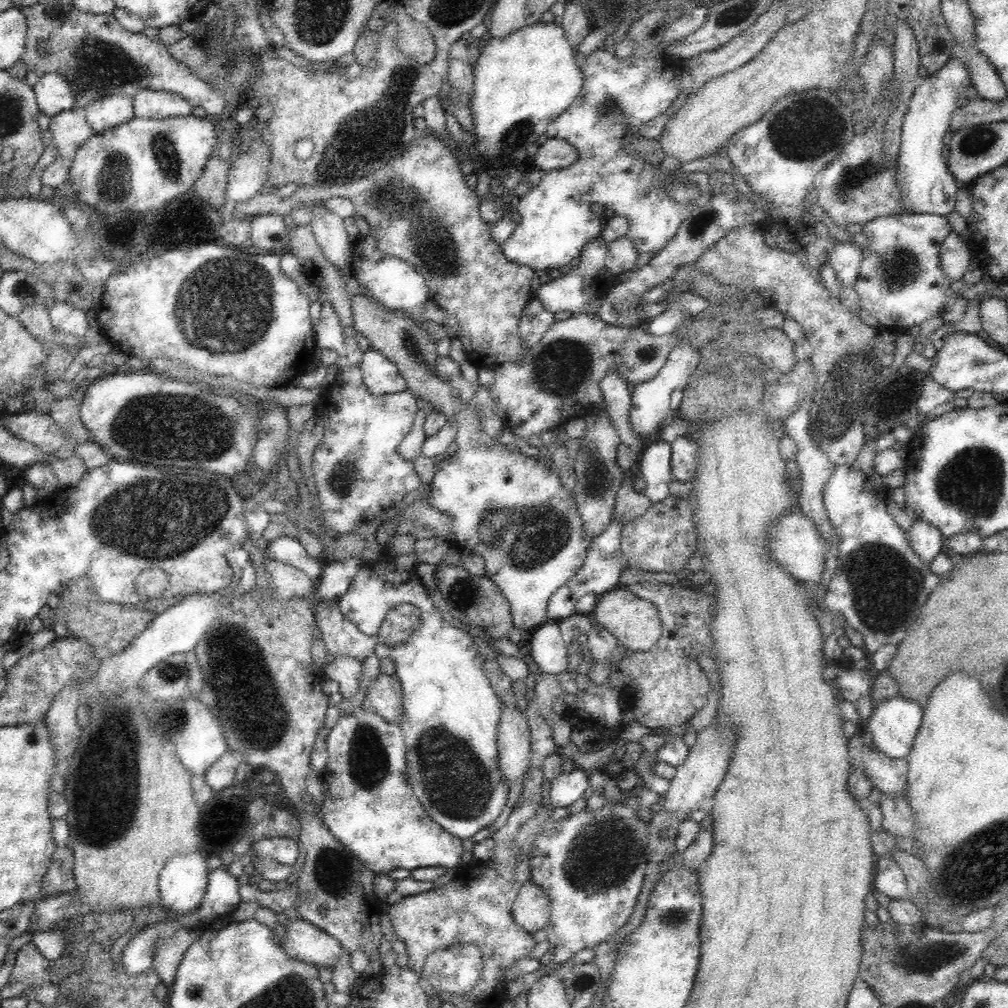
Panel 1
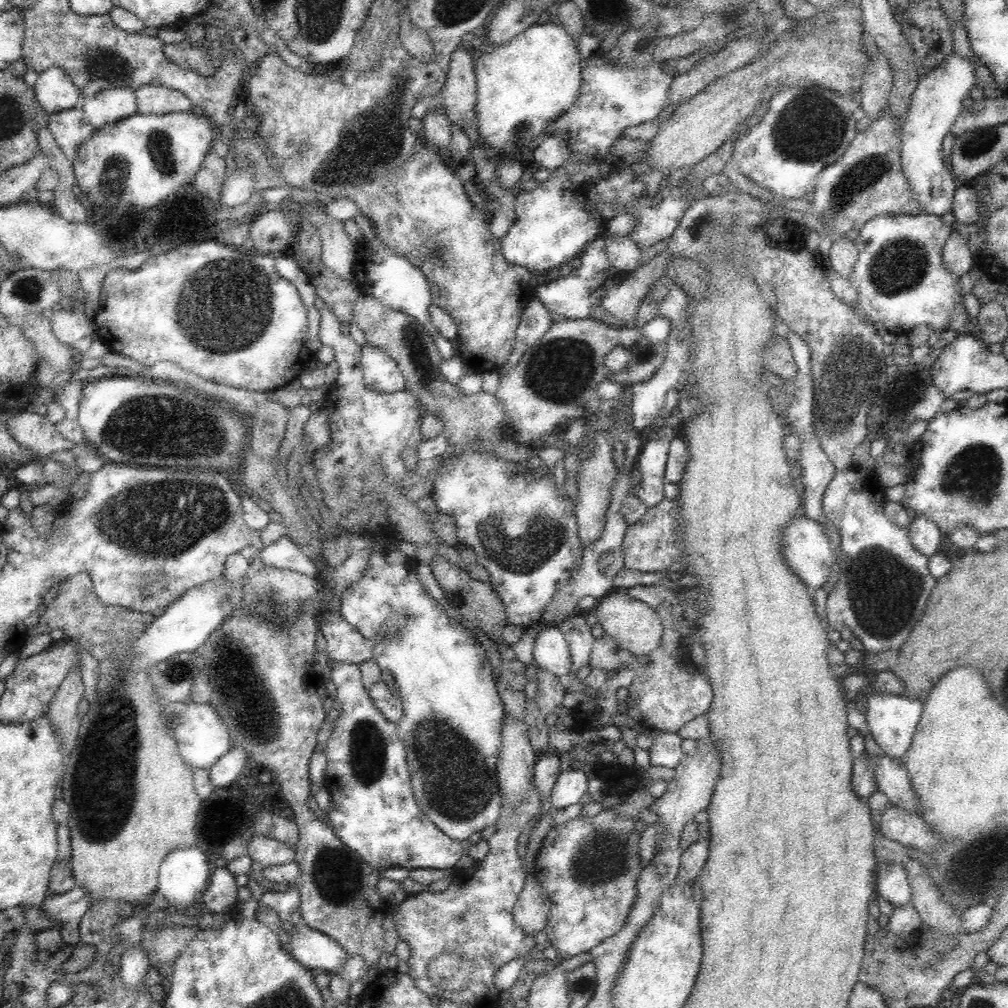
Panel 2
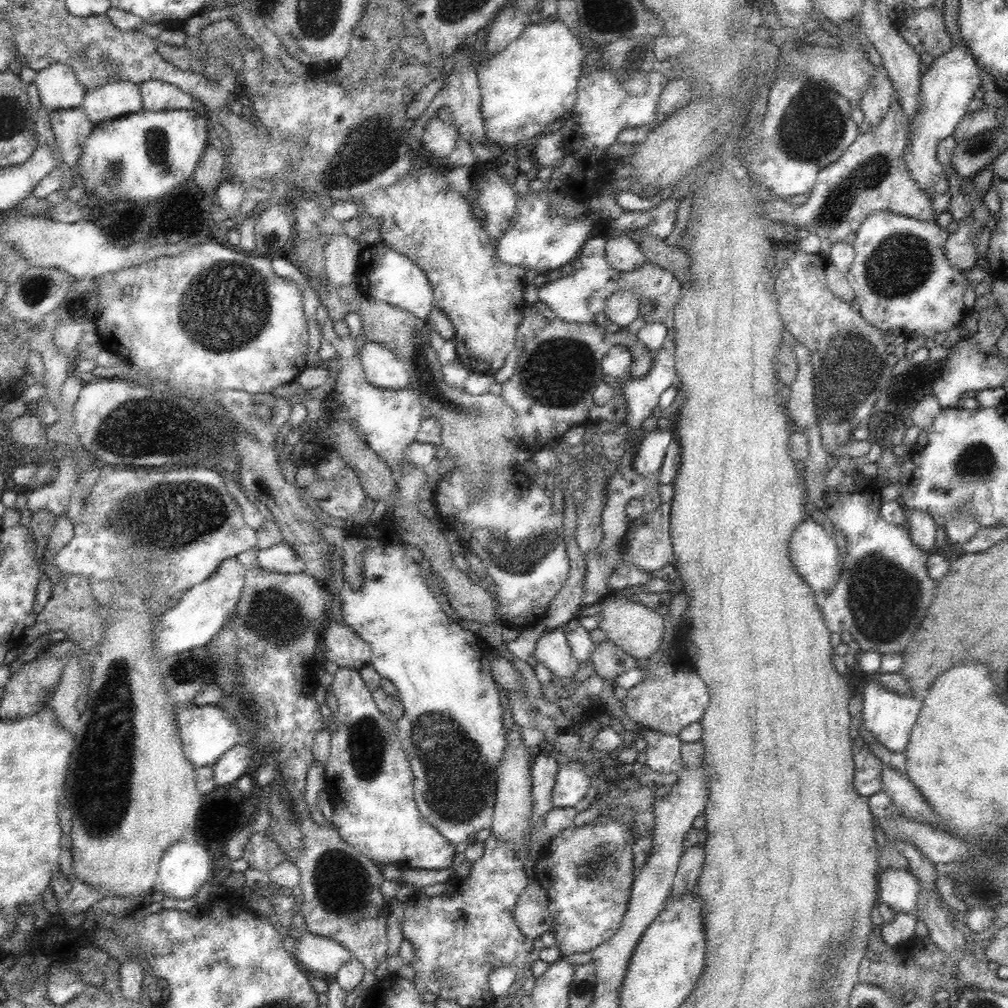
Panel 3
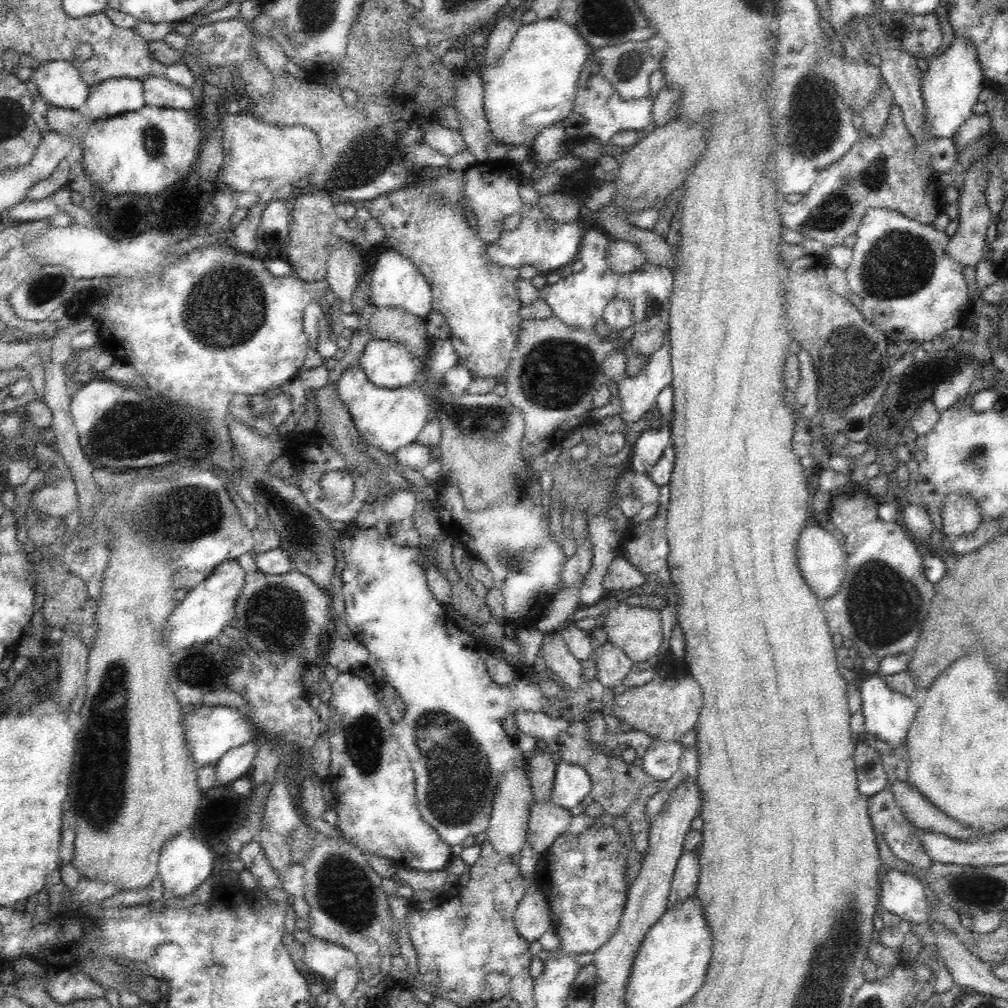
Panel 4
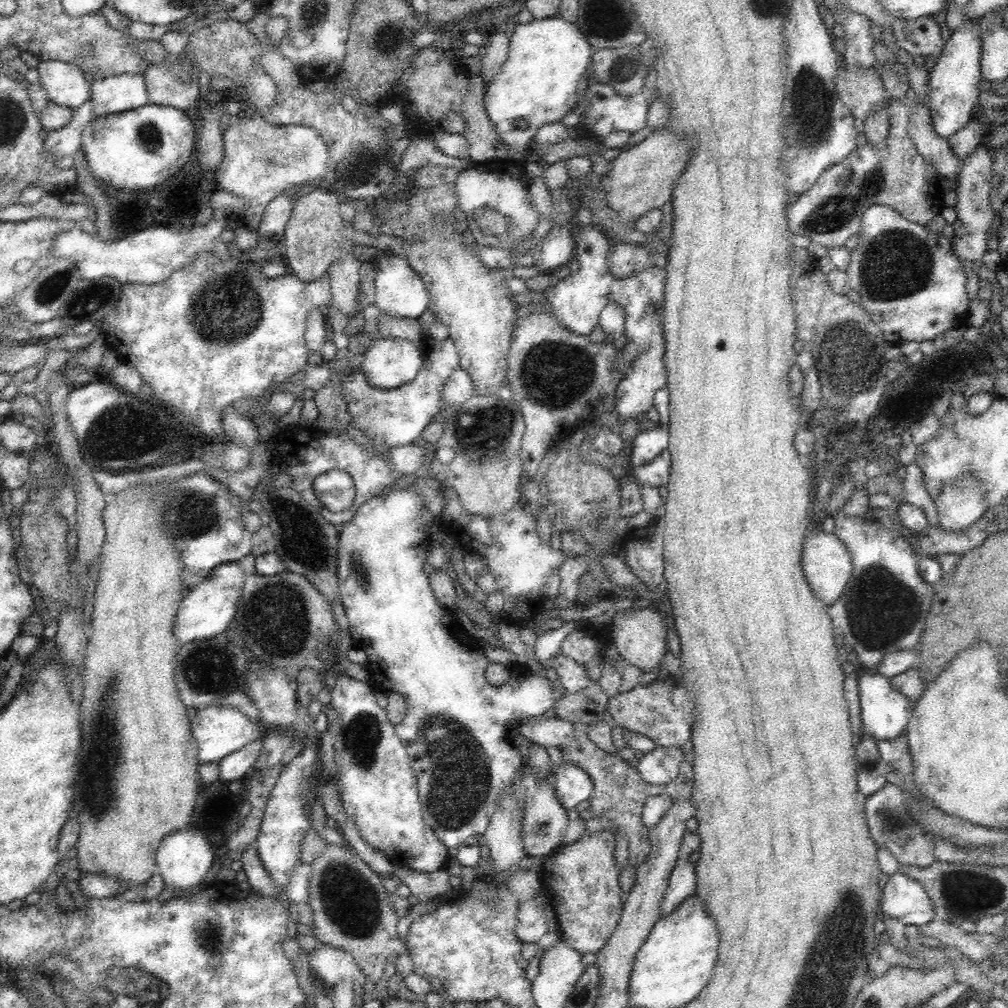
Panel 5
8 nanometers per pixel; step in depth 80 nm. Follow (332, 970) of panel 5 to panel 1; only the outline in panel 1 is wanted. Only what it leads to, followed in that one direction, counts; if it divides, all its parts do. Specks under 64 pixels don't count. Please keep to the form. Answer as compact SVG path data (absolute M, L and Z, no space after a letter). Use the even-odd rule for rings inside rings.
M292 920L285 928L280 946L290 958L323 968L333 966L342 952L336 938L306 920Z

